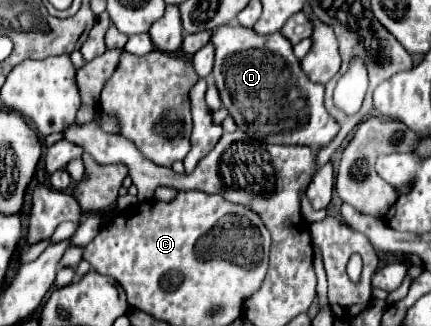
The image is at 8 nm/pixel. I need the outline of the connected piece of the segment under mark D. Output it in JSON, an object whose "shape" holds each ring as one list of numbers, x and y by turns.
{"shape":[[222,25,214,29,210,39,216,49,212,79,220,91,224,107,230,111,238,127,256,141,264,143,298,143,298,145,328,145,340,131,324,109,324,85,312,83,300,69,300,61,292,53,292,43,282,33,258,35,242,25]]}

